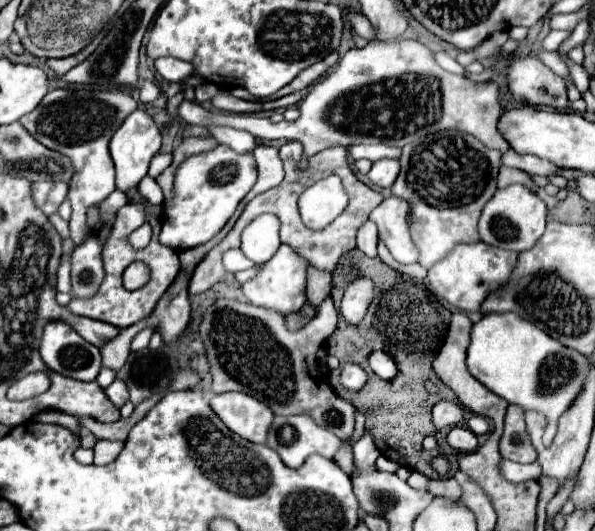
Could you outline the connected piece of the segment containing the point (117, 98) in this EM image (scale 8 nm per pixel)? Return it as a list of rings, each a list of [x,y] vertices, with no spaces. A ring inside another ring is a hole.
[[[50,90],[40,106],[20,118],[20,124],[44,146],[56,152],[64,152],[72,160],[74,176],[70,182],[68,200],[72,204],[70,238],[80,246],[86,238],[86,212],[90,206],[98,206],[114,192],[114,166],[108,154],[108,142],[118,130],[120,122],[138,108],[138,102],[128,90]],[[118,110],[118,118],[116,112]]]

